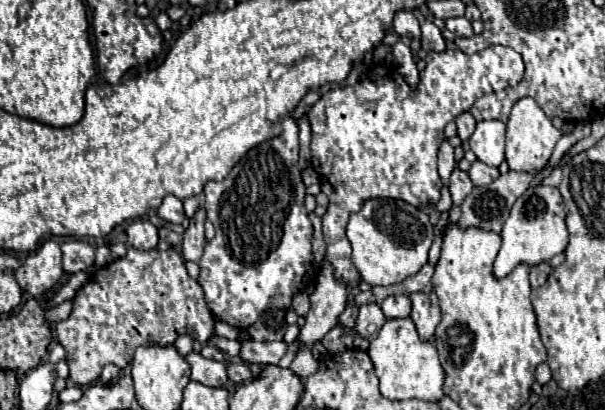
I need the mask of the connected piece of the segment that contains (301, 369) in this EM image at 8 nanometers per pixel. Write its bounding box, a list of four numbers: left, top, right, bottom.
[290,349,318,379]

